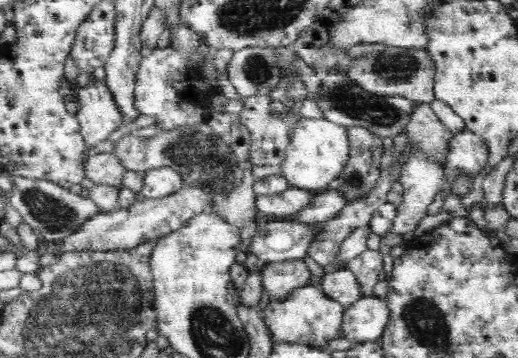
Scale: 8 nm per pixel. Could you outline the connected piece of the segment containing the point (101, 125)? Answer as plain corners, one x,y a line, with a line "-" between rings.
95,78
89,85
76,89
76,92
79,103
76,115
81,135
89,148
95,147
123,125
123,112
119,110
106,81

